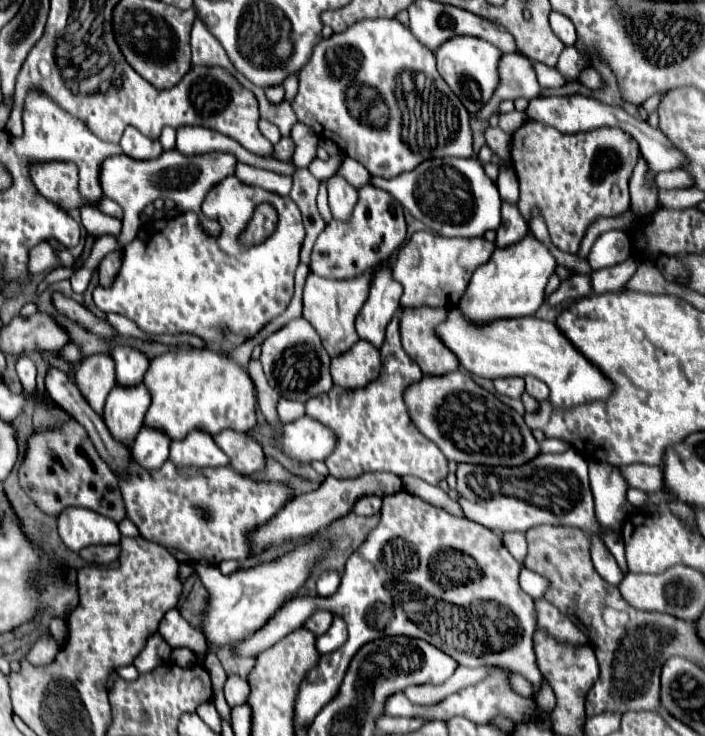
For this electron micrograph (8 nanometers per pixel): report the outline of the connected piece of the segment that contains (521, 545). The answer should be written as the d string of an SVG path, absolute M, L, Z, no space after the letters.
M507 532L503 534L503 544L505 548L511 552L511 556L523 564L525 556L527 556L527 542L525 542L525 534L521 532Z

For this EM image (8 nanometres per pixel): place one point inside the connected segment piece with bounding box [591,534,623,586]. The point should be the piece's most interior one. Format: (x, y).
(604, 563)

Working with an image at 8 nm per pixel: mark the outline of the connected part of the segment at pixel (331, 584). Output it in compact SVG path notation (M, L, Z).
M325 572L319 580L317 580L317 594L319 596L331 596L335 594L335 590L339 588L341 576L337 572Z

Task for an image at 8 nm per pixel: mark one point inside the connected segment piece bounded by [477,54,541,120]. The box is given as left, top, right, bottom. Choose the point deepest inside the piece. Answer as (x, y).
(518, 80)

